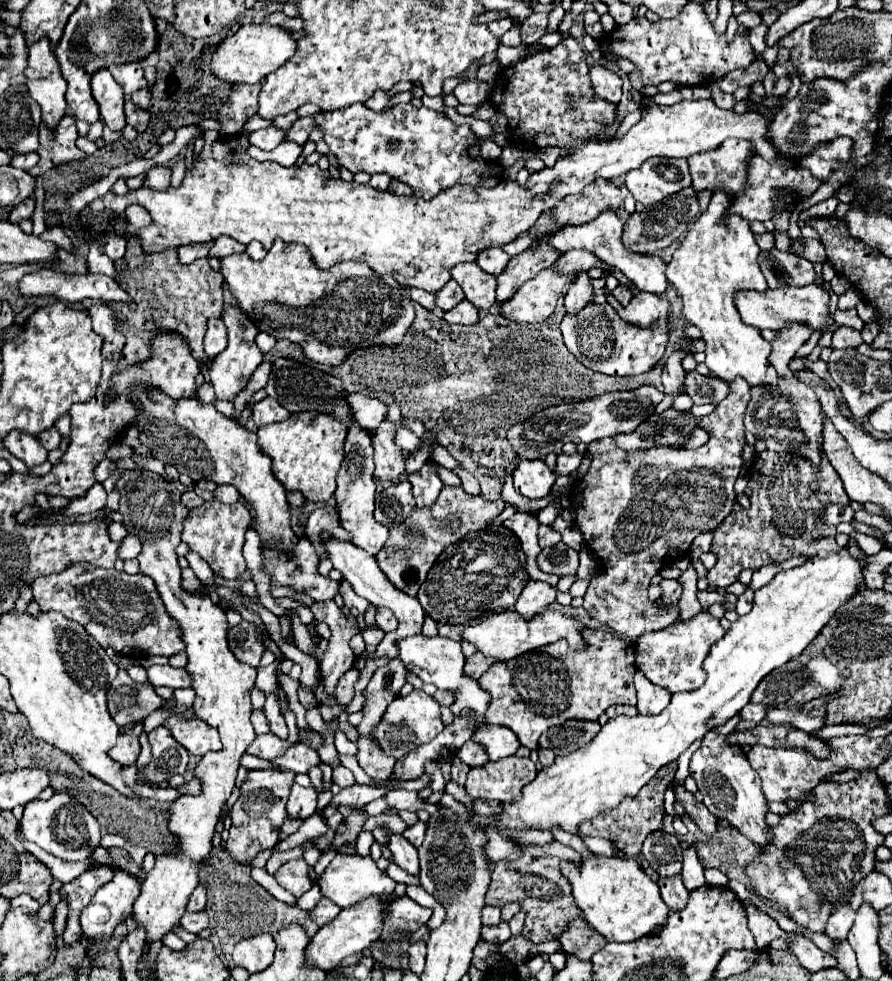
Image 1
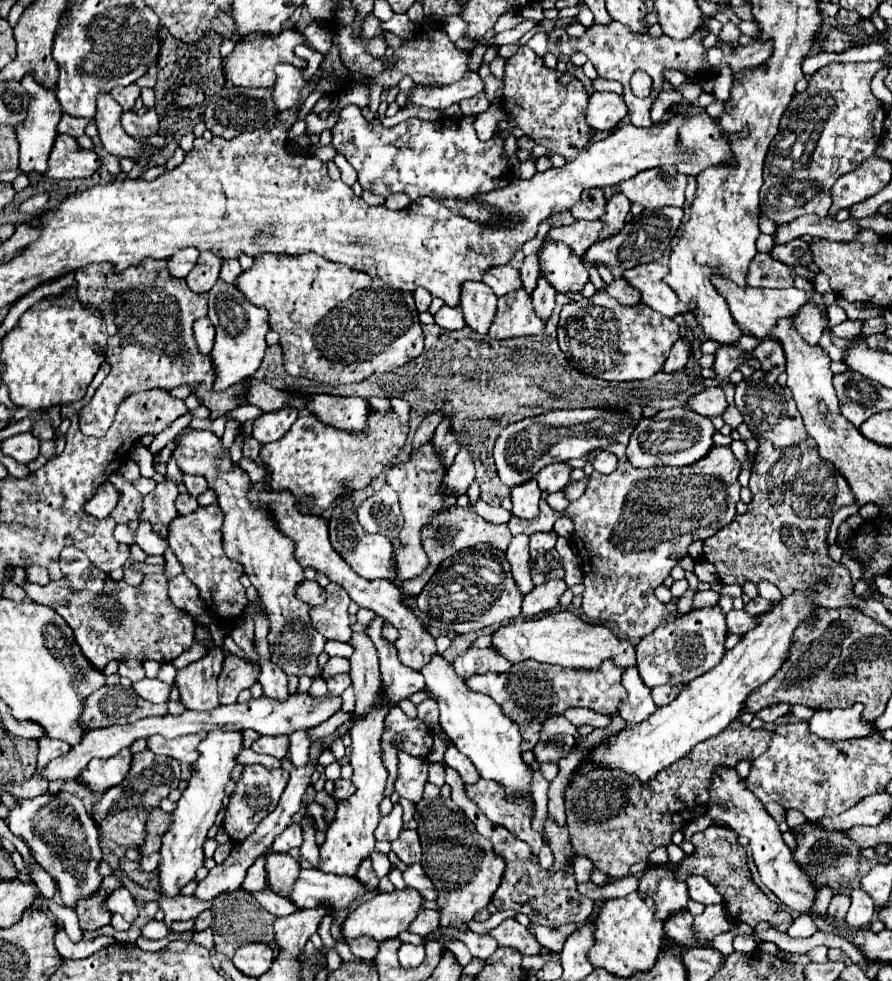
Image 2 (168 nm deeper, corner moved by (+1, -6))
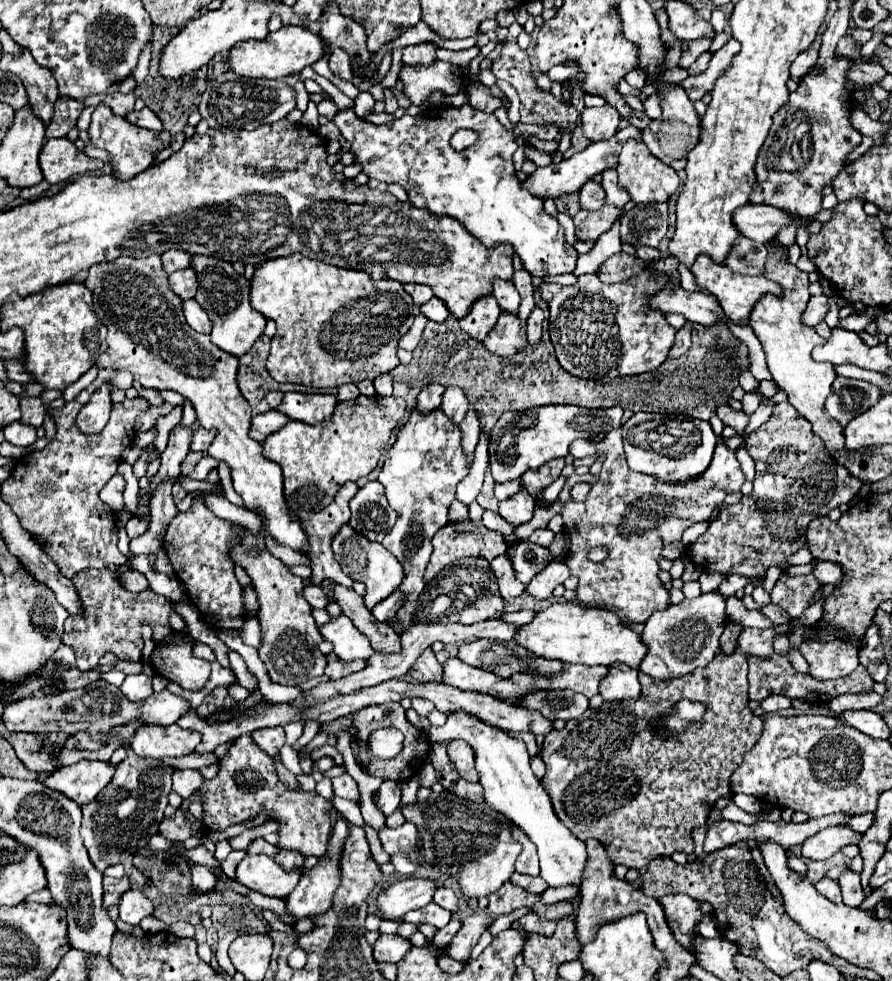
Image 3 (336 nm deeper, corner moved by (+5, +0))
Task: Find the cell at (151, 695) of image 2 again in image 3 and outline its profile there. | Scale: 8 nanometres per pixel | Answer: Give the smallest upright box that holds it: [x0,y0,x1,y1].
[121,674,153,702]

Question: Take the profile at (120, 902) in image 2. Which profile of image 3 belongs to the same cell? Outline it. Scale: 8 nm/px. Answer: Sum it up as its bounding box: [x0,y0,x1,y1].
[119,890,155,926]

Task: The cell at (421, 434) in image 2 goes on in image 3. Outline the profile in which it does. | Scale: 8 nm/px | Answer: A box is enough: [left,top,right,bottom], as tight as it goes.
[417,384,445,412]

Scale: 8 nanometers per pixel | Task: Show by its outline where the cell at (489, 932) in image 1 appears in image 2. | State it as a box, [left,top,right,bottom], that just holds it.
[489,918,541,954]

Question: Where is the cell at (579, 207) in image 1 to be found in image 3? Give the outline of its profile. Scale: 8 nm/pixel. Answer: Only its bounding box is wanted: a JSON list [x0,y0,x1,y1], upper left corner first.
[579,180,605,210]

